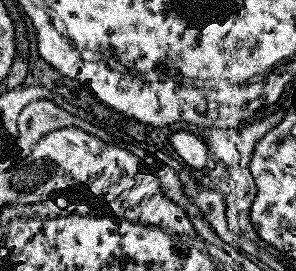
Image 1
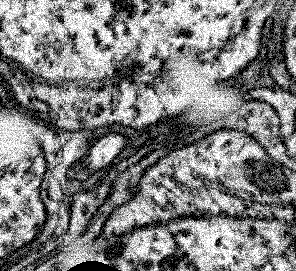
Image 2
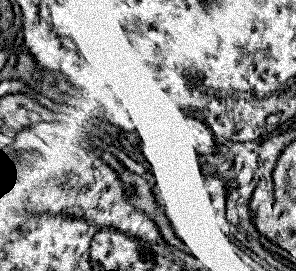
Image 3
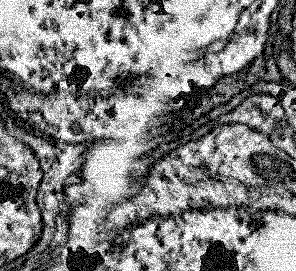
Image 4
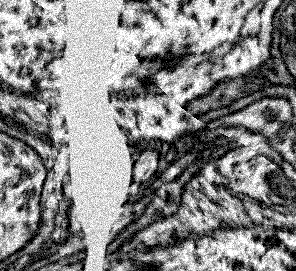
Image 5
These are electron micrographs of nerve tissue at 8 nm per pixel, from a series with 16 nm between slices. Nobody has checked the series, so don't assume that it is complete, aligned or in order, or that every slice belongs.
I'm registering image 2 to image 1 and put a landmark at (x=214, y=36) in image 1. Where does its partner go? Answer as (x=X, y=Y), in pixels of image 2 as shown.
(x=81, y=36)

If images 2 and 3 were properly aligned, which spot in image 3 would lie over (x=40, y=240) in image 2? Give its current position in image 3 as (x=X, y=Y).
(x=250, y=229)

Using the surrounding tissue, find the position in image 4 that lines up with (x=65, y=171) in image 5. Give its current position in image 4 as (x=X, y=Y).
(x=69, y=173)

